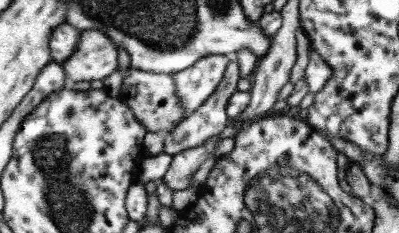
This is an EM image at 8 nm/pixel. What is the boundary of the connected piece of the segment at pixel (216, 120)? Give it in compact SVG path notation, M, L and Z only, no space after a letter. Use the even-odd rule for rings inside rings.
M232 53L229 57L231 58L229 68L222 79L221 85L217 88L217 92L213 93L213 96L196 113L187 116L174 130L163 134L162 152L174 156L180 154L183 150L202 146L206 140L212 138L212 136L220 135L220 132L226 128L229 116L227 106L232 95L238 91L238 80L241 77L237 53Z

